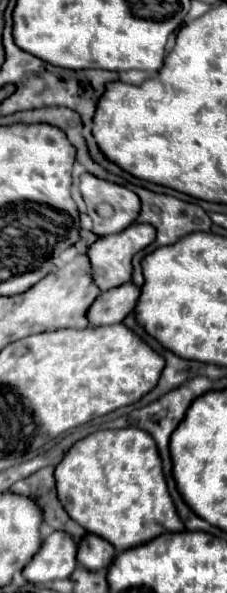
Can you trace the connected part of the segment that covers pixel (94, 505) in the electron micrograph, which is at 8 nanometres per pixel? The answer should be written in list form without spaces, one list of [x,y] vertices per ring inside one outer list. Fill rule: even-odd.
[[[113,429],[113,431],[97,431],[81,441],[77,441],[63,461],[55,469],[57,493],[65,507],[65,511],[89,533],[101,535],[109,543],[117,547],[117,551],[127,551],[131,547],[141,545],[143,541],[151,541],[159,537],[159,533],[167,531],[183,531],[185,525],[177,515],[175,503],[167,491],[167,481],[163,477],[163,465],[155,447],[155,441],[143,429]]]

